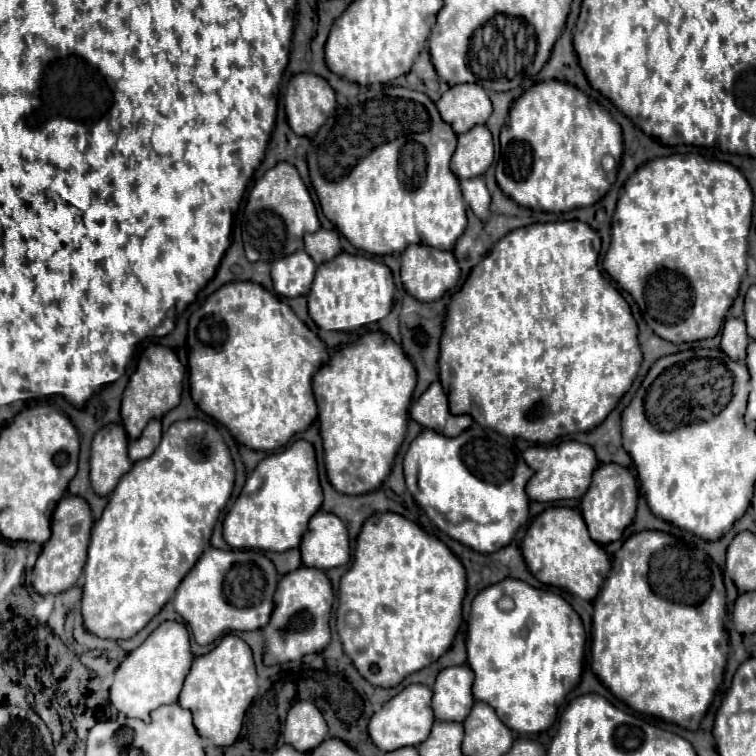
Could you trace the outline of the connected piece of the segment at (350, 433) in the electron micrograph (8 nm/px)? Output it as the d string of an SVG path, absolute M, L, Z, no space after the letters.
M381 331L339 349L313 377L327 479L339 493L365 495L383 485L407 433L415 379L407 355Z

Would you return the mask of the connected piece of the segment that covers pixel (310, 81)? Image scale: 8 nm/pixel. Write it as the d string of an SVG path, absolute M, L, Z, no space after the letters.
M299 73L289 81L285 91L285 113L295 135L313 137L333 111L335 91L323 77Z

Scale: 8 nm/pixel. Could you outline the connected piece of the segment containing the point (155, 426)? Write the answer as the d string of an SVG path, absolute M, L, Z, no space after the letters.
M149 421L147 429L143 431L143 435L135 441L129 441L129 453L131 453L131 461L141 461L143 457L151 457L151 453L157 449L161 441L161 421Z

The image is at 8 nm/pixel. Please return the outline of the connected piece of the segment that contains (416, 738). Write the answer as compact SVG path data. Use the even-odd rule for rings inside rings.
M409 685L399 695L395 695L391 701L387 701L381 711L377 711L369 721L369 737L377 745L379 751L389 753L391 749L399 747L419 747L433 725L433 713L431 713L431 689L425 685Z

